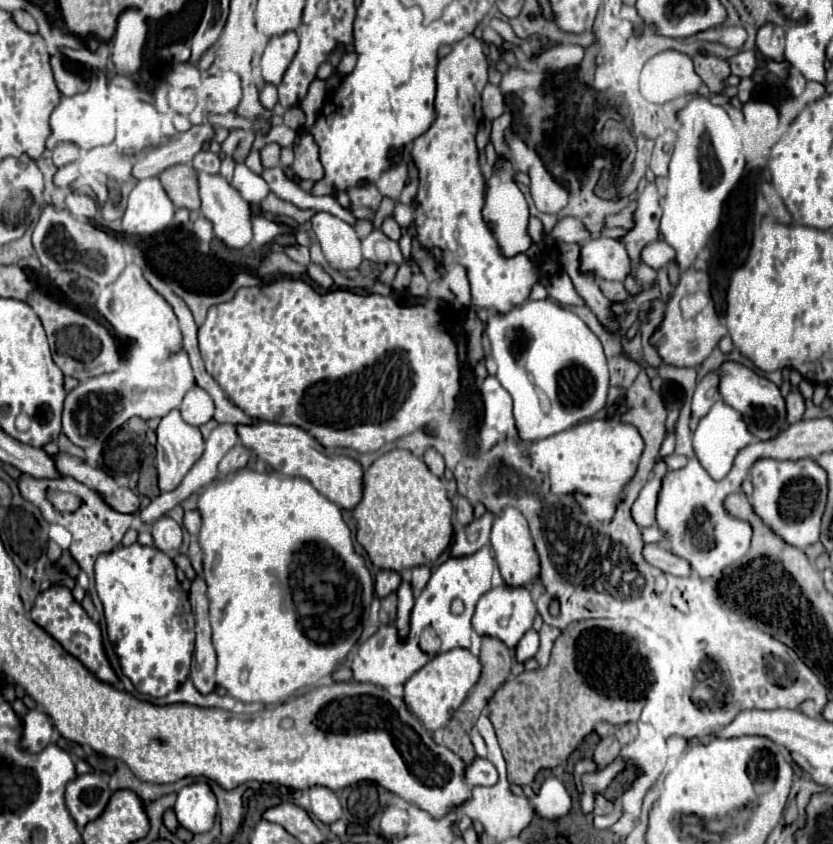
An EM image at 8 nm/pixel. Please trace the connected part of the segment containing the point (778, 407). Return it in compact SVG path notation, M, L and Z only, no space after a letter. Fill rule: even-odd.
M724 363L720 367L720 373L722 373L722 381L720 381L722 399L744 415L744 419L750 425L750 431L758 439L762 441L772 439L786 427L786 403L780 389L772 381L768 381L766 377L760 377L750 367L740 363Z

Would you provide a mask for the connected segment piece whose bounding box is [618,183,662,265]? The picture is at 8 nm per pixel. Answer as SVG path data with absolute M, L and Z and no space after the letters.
M648 183L646 189L638 195L636 211L634 211L634 227L620 237L618 241L628 251L628 257L632 265L640 263L640 251L658 239L658 223L660 223L660 203L658 203L658 191L654 183Z

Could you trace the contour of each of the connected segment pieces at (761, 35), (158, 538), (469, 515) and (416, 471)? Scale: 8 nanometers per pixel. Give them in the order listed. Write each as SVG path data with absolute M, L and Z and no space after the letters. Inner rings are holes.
M764 25L758 29L756 35L758 51L772 59L772 61L784 61L784 29L780 25Z
M164 515L152 525L152 539L156 549L164 553L174 553L182 545L182 529L172 517Z
M462 495L454 497L454 509L456 509L456 519L462 525L468 525L474 519L474 509L472 509L472 505Z
M394 449L378 457L364 473L364 497L360 505L352 511L352 515L358 523L356 539L366 549L370 561L380 569L392 569L402 573L410 567L432 565L448 549L454 533L452 511L452 501L446 497L446 487L442 479L432 475L426 463L414 457L410 451Z

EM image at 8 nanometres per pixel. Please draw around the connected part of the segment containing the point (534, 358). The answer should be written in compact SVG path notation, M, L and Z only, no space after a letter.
M528 299L506 315L492 313L486 321L486 335L492 345L492 357L498 365L496 377L514 401L514 419L524 441L538 441L556 435L604 409L608 395L608 365L602 345L586 323L570 309L560 307L552 299Z

